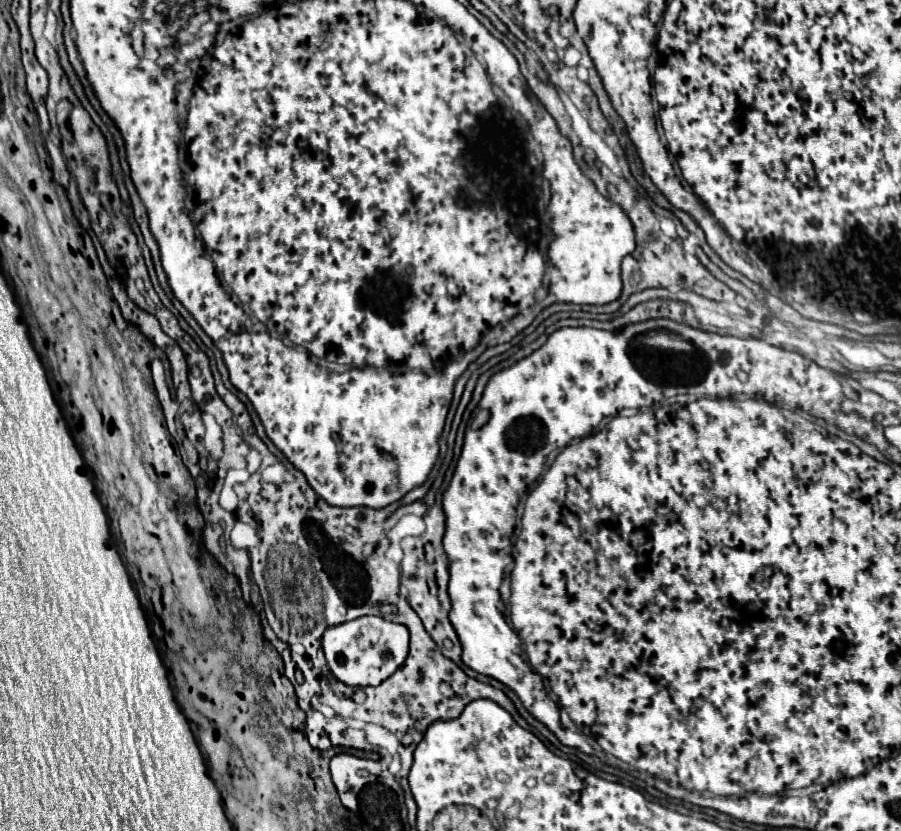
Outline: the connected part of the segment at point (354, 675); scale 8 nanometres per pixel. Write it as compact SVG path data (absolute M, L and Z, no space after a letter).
M364 615L330 627L322 635L322 649L334 677L346 685L380 685L388 679L408 655L408 629L400 623L390 623L376 615Z

